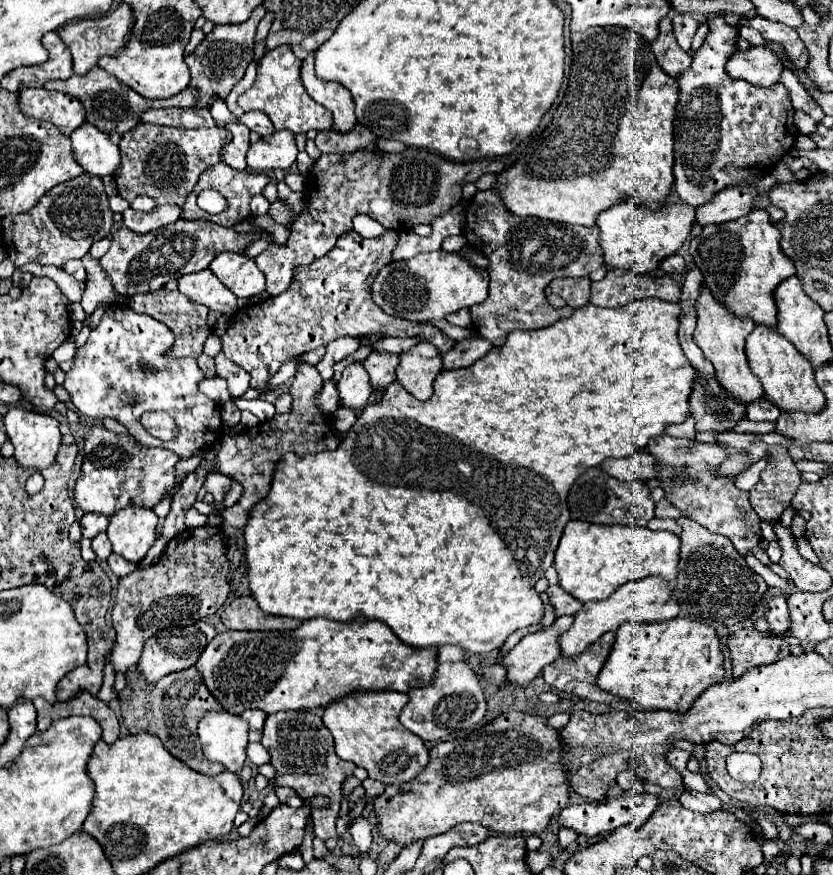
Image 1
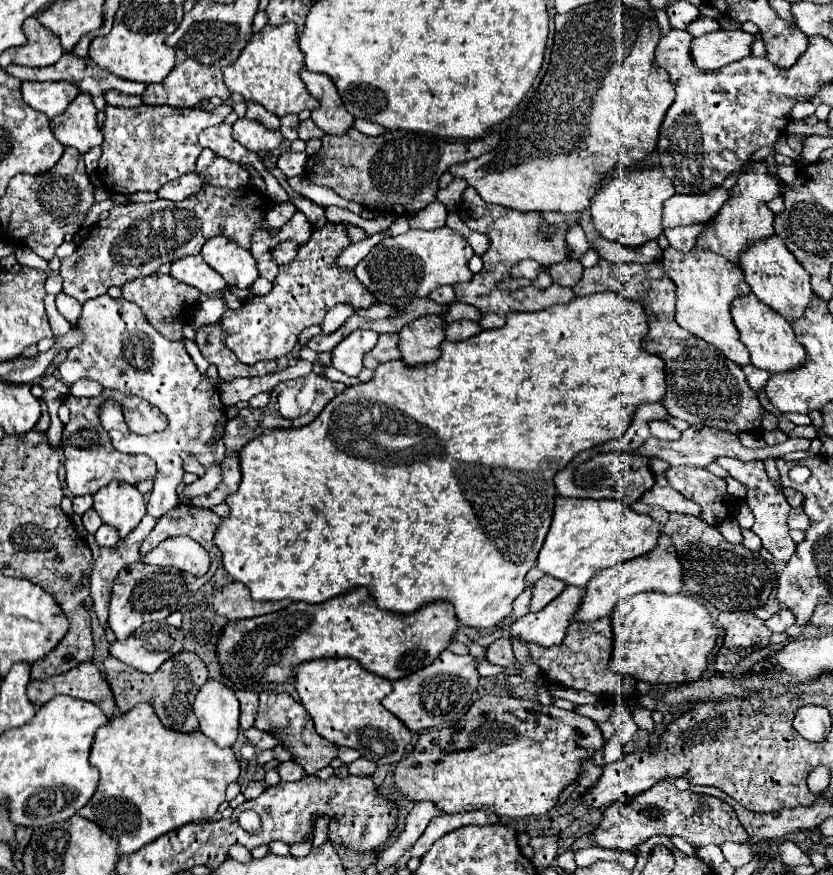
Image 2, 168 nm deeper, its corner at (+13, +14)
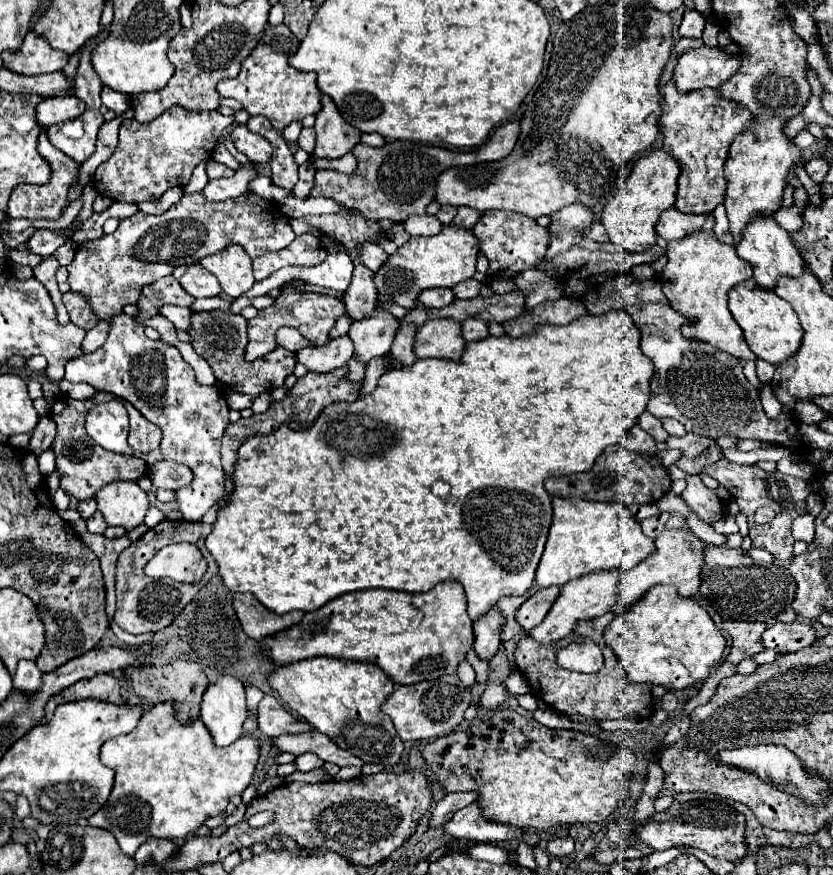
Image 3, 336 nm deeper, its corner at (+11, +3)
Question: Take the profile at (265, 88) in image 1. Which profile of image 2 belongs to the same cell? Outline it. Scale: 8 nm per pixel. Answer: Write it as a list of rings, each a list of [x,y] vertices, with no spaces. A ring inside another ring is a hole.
[[[287,22],[281,26],[265,26],[249,40],[235,64],[223,68],[223,80],[231,92],[241,94],[245,100],[261,104],[275,116],[299,114],[301,110],[315,110],[317,100],[307,92],[299,72],[303,68],[303,52],[299,50],[297,26]]]

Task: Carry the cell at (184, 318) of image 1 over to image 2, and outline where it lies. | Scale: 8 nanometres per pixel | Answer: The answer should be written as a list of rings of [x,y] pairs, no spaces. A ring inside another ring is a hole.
[[[151,274],[145,278],[137,278],[131,280],[123,286],[123,298],[129,302],[135,302],[137,306],[143,308],[143,312],[147,314],[149,322],[169,340],[183,340],[183,326],[187,324],[193,308],[197,306],[199,300],[199,290],[187,284],[177,282],[175,278],[171,278],[169,274]]]

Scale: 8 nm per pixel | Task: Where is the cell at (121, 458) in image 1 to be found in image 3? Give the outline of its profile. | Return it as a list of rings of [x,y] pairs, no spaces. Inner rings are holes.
[[[97,393],[93,399],[75,401],[71,397],[59,397],[51,407],[51,419],[57,425],[57,435],[53,439],[53,453],[55,453],[55,467],[59,471],[61,489],[71,493],[77,499],[89,499],[93,497],[99,487],[111,483],[111,481],[137,481],[145,475],[147,465],[141,463],[139,457],[131,455],[117,455],[113,451],[105,451],[101,445],[93,443],[83,427],[85,413],[93,407],[93,401],[105,401],[109,393]]]

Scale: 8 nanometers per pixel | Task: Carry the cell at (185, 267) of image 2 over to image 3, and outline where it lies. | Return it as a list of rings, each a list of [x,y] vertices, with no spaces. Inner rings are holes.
[[[199,263],[191,265],[179,281],[181,287],[193,297],[217,297],[221,293],[217,277],[211,275],[207,269],[203,269]]]

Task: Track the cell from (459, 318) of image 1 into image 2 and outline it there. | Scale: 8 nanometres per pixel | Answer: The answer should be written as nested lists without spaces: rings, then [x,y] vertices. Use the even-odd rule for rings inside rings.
[[[437,288],[435,292],[431,292],[431,298],[429,300],[437,302],[437,304],[443,304],[443,306],[449,306],[449,304],[457,302],[453,288]]]

